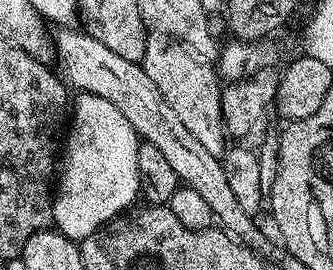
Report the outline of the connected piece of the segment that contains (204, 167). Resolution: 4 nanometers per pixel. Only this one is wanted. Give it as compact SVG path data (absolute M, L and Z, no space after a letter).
M62 27L55 36L55 58L57 62L61 62L59 72L64 83L70 89L90 92L114 103L136 130L138 137L158 147L166 156L167 162L174 167L178 179L207 201L220 227L246 247L257 252L262 251L265 238L257 228L253 220L255 218L236 201L235 194L228 185L222 159L205 149L203 142L180 121L179 114L168 105L141 64L120 57L107 46L103 46L103 42L91 38L86 31L75 31L72 27Z

